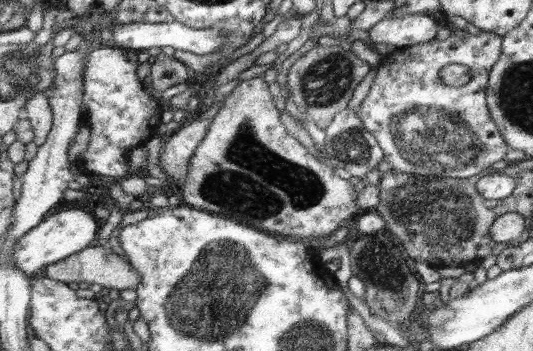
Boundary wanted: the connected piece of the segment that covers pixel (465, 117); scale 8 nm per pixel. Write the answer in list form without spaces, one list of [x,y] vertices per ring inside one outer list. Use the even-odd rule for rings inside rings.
[[[481,31],[477,35],[466,33],[464,38],[459,38],[459,36],[454,34],[447,38],[447,40],[439,40],[436,38],[435,40],[430,40],[418,45],[403,47],[401,49],[397,48],[388,55],[383,56],[379,66],[376,68],[375,81],[371,84],[369,93],[367,93],[361,102],[358,110],[359,118],[361,118],[363,126],[365,126],[368,132],[371,132],[374,135],[374,138],[380,144],[380,147],[384,152],[384,160],[385,162],[388,162],[392,170],[411,172],[411,174],[419,174],[423,176],[441,176],[447,177],[448,179],[471,178],[472,176],[479,174],[481,169],[487,168],[488,166],[494,166],[496,163],[503,160],[510,145],[507,144],[505,138],[501,134],[501,130],[495,125],[495,120],[491,116],[491,112],[487,106],[486,90],[491,69],[497,60],[499,60],[499,57],[502,56],[501,45],[502,37],[497,35],[497,33],[493,33],[493,31]],[[447,64],[463,64],[463,66],[467,66],[469,72],[471,72],[469,81],[460,87],[445,85],[445,83],[441,81],[441,75],[439,75],[439,72],[441,72],[441,68],[447,66]]]

